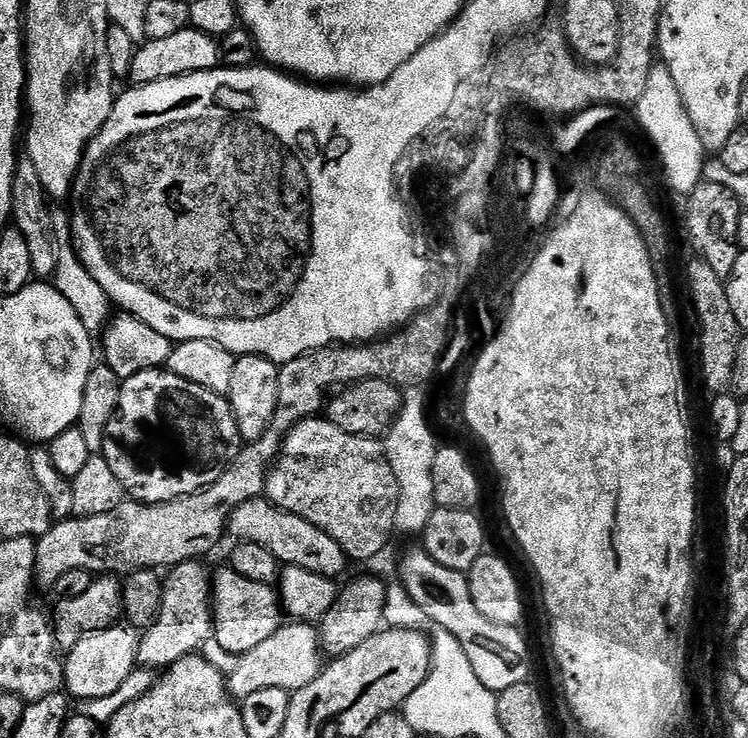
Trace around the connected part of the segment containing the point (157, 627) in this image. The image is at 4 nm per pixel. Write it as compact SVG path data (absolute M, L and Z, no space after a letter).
M199 559L188 560L184 564L177 564L163 577L164 593L162 594L162 606L156 615L153 624L143 629L140 637L140 645L136 654L137 665L149 670L167 670L171 664L178 662L186 656L201 651L203 643L214 636L214 621L212 619L212 576L203 568Z

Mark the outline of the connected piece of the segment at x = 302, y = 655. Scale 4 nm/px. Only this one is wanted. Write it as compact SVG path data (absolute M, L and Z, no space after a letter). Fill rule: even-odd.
M288 622L270 634L266 642L239 656L234 670L226 676L228 695L242 702L258 690L286 690L291 694L310 686L325 663L319 631L308 622Z

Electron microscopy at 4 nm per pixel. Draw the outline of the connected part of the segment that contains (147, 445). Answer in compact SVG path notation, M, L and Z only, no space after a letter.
M148 368L121 383L120 401L115 416L108 423L102 455L110 462L110 470L118 474L118 482L122 482L131 499L141 504L161 504L213 484L228 469L241 447L242 437L225 397L194 382L186 382L186 378L178 378L178 374L164 368Z

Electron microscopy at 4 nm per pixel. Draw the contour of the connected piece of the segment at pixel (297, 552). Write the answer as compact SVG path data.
M267 498L242 502L242 506L235 508L228 516L226 532L229 537L237 536L235 539L245 544L266 546L266 550L270 550L270 554L274 554L281 565L290 568L340 578L344 567L350 564L350 558L342 550L342 546L338 546L338 542L334 542L334 538L330 538L326 530L306 522L306 518L298 518L298 514L290 514L277 508Z

